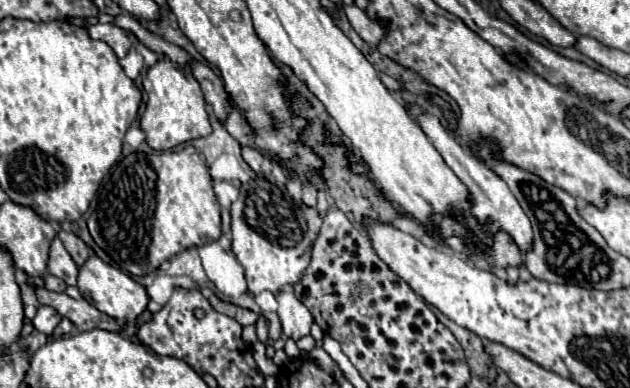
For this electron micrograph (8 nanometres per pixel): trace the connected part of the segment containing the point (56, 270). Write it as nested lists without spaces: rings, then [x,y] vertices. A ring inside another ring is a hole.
[[[54,238],[52,244],[50,244],[50,258],[48,258],[46,272],[52,274],[52,276],[62,278],[68,286],[76,286],[78,266],[74,264],[72,256],[66,252],[64,244],[60,242],[60,238]]]

